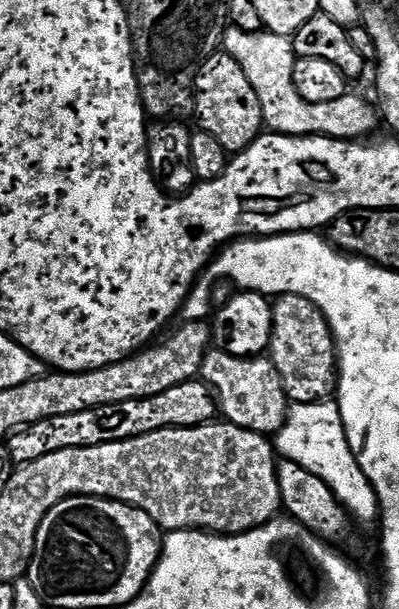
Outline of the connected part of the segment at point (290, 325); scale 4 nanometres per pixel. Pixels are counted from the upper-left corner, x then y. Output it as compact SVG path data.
M281 294L272 302L270 357L280 373L289 403L322 402L335 391L338 377L336 342L328 331L322 312L309 298Z

